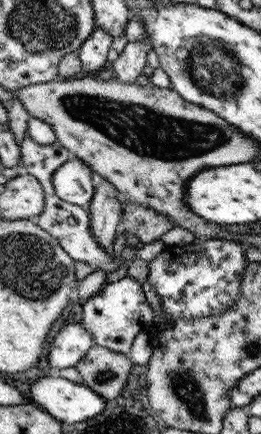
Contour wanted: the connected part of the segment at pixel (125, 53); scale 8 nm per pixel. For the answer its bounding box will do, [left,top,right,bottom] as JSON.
[112,33,152,84]

